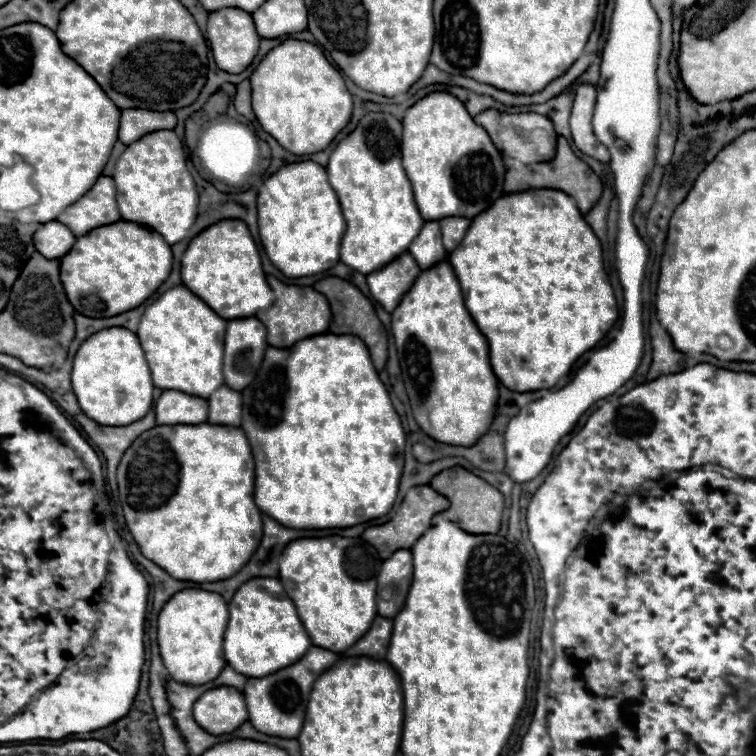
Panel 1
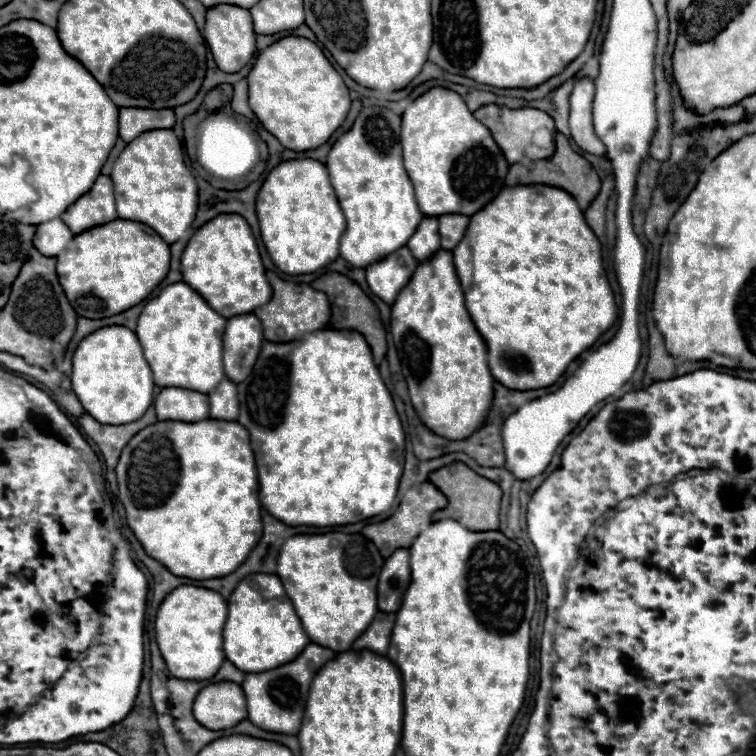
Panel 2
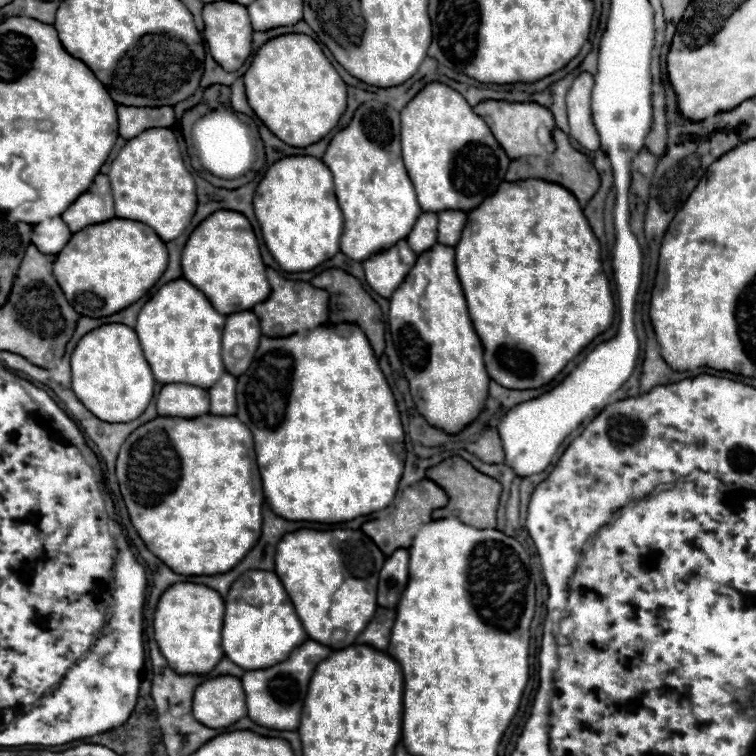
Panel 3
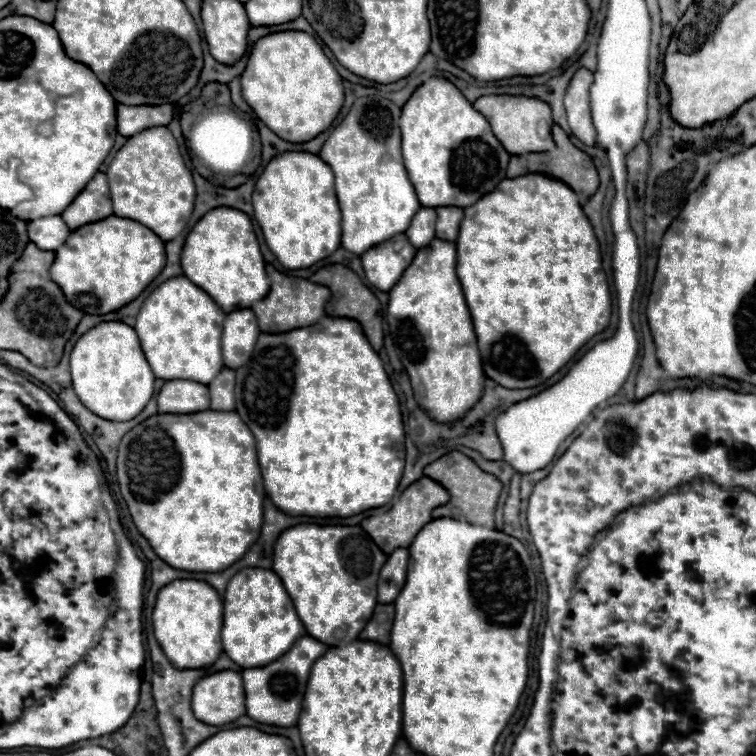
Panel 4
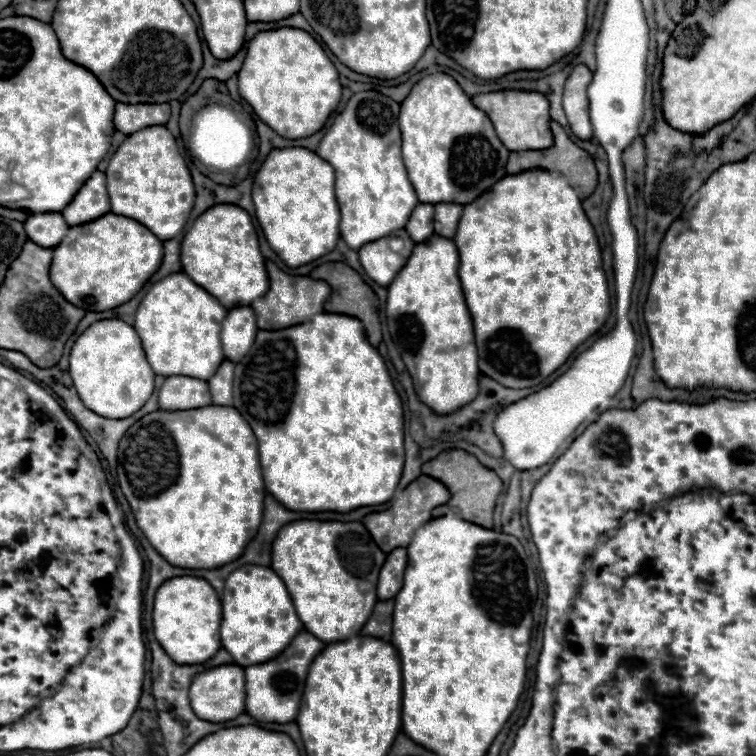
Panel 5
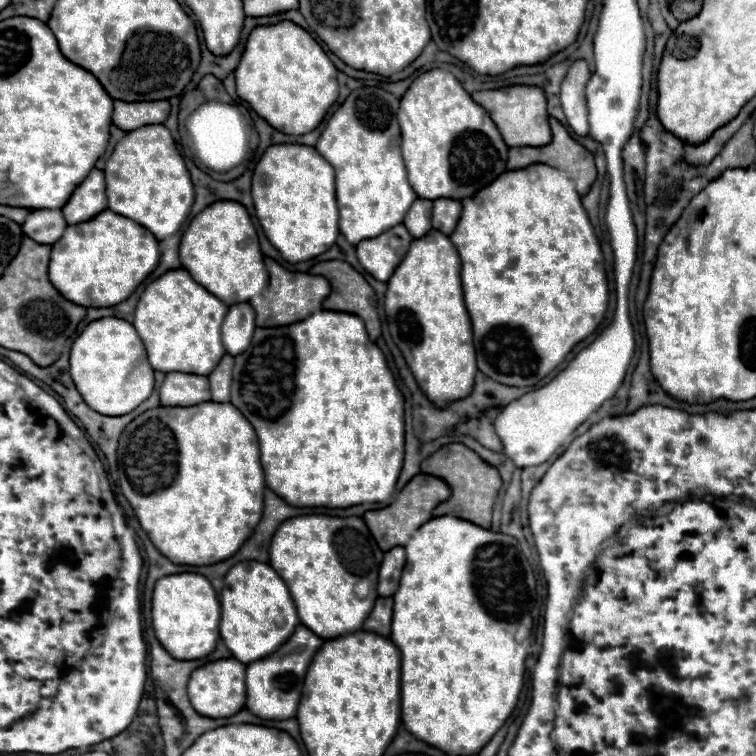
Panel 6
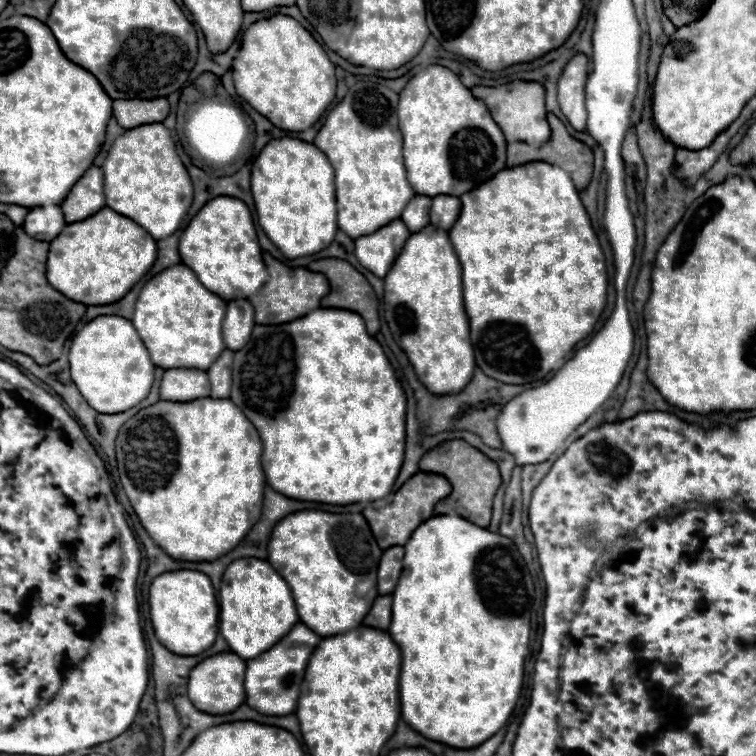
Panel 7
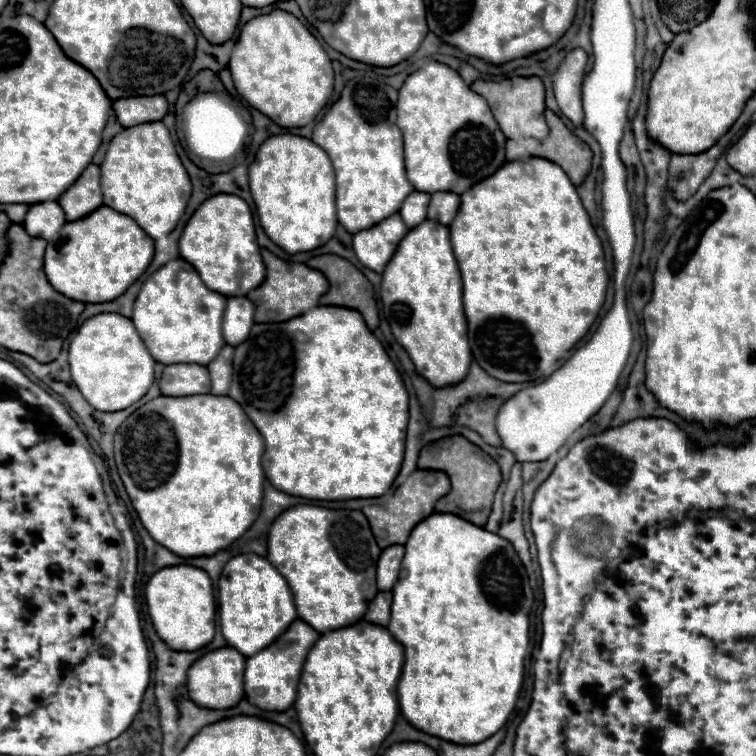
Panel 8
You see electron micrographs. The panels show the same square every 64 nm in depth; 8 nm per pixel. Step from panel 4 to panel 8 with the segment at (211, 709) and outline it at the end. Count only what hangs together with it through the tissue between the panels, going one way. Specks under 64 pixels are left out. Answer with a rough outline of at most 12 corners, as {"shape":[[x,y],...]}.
{"shape":[[236,648],[200,656],[188,692],[200,708],[226,710],[244,698]]}

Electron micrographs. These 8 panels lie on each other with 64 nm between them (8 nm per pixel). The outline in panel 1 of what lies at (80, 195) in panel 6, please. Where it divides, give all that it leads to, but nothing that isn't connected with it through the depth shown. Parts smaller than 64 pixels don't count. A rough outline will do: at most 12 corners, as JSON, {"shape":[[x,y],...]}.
{"shape":[[100,176],[58,216],[74,236],[118,222],[114,180]]}

